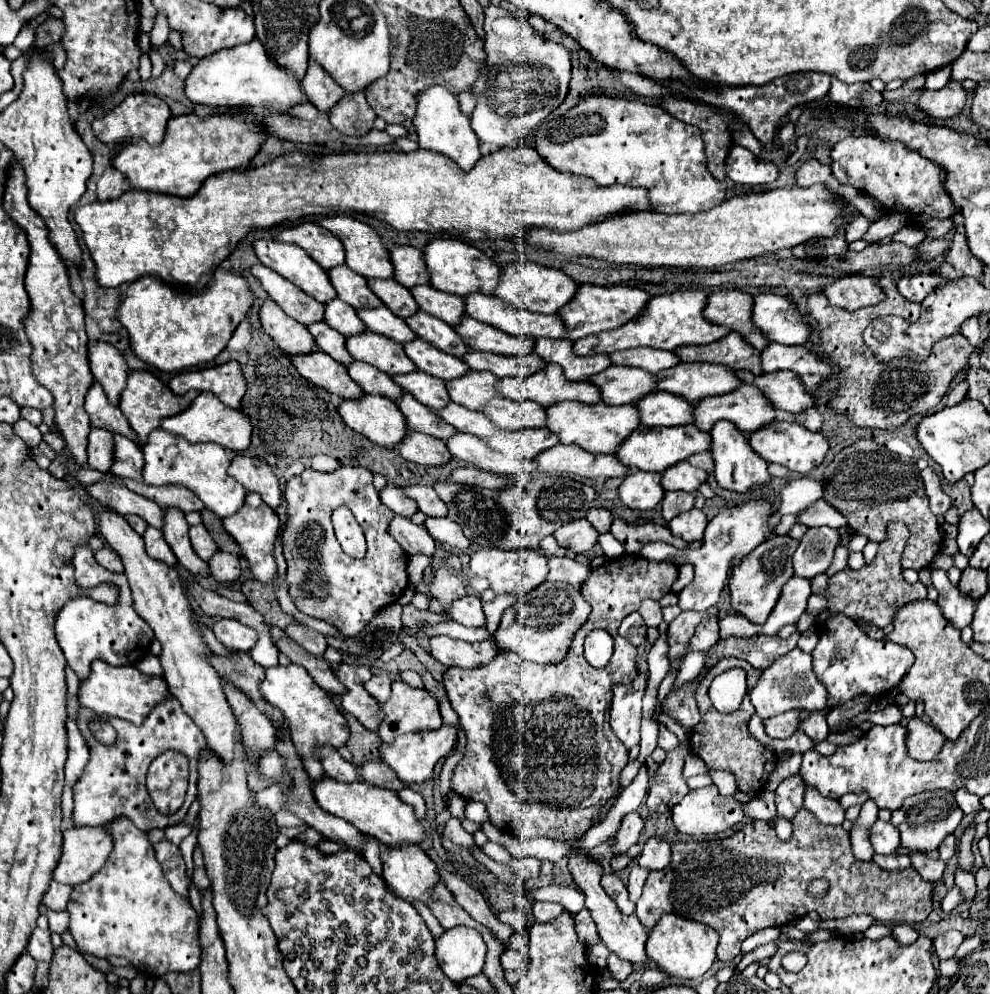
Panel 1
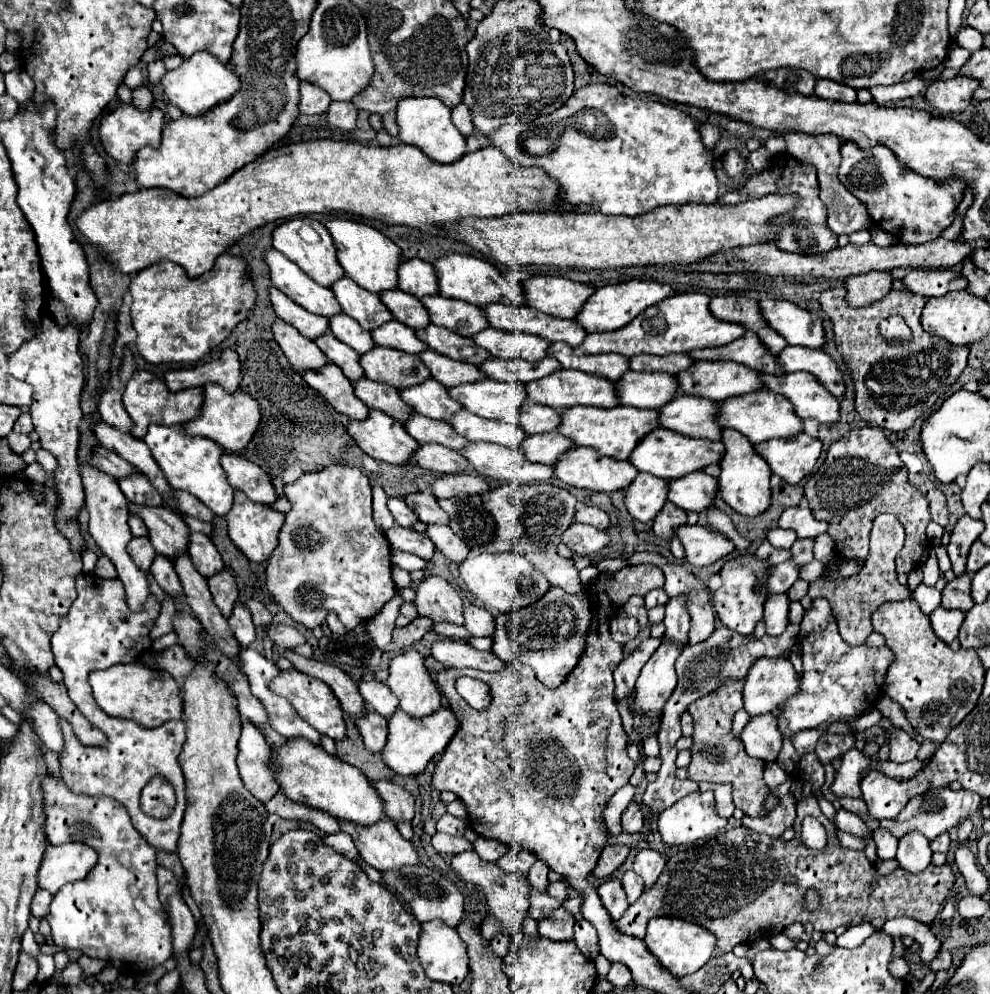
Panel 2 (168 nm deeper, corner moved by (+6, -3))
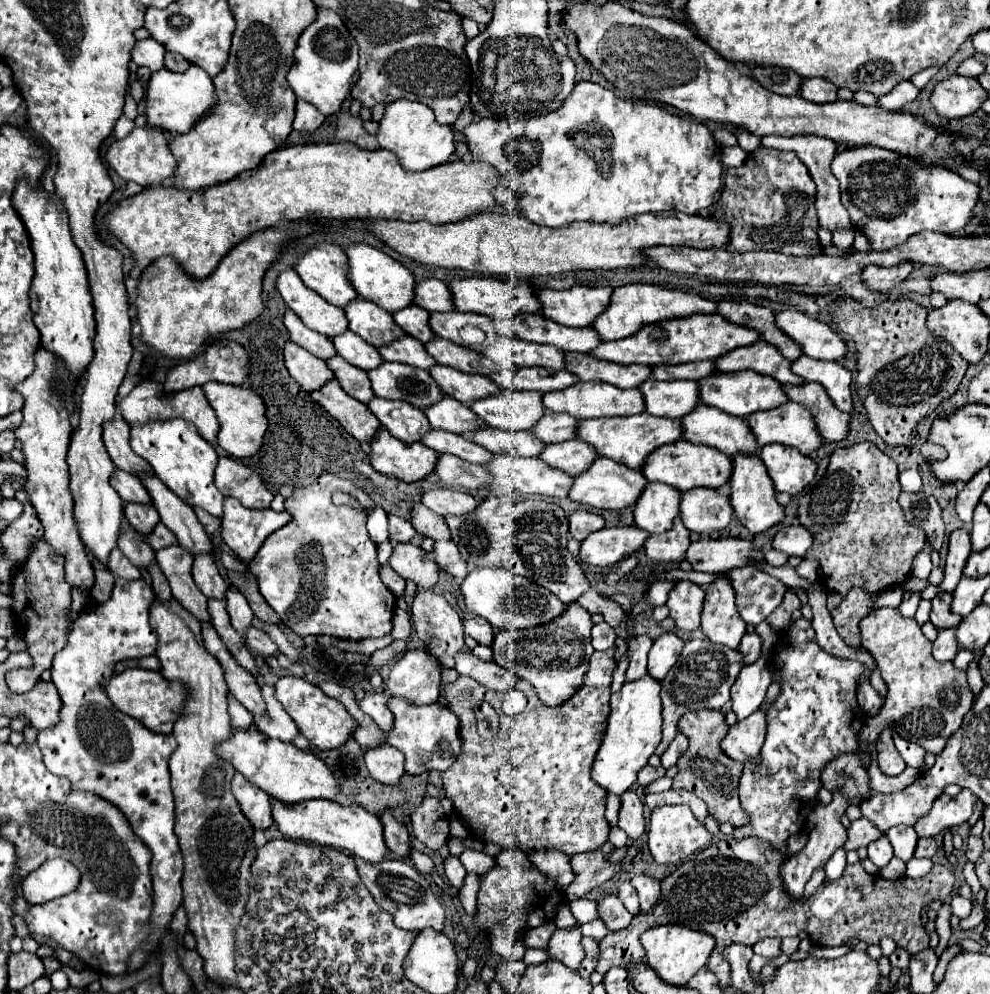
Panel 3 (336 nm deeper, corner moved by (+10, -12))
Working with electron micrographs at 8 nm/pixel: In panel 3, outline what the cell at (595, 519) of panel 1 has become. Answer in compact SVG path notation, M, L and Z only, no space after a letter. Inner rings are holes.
M576 511L568 517L568 521L570 521L570 533L578 541L584 541L590 533L600 531L606 525L606 521L600 515L594 515L590 511Z

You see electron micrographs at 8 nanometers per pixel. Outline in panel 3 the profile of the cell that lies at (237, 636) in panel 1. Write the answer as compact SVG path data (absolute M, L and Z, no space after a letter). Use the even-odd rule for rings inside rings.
M226 591L226 601L228 601L228 615L232 619L232 627L244 635L248 631L248 627L252 625L252 619L254 619L254 613L246 601L246 597L240 593L240 591Z

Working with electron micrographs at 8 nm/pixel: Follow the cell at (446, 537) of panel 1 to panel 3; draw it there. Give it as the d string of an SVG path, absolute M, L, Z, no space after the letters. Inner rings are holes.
M436 541L434 543L434 555L436 555L436 563L440 569L444 569L446 573L450 573L452 577L464 579L466 577L466 563L460 557L460 551L456 549L456 545L452 541Z

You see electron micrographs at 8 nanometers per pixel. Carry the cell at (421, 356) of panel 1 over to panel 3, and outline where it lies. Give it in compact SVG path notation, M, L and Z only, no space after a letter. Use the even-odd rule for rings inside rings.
M434 365L428 371L436 381L436 385L442 389L442 393L454 397L460 403L472 403L476 399L482 399L486 395L494 395L500 391L500 387L484 375L470 375L444 365Z

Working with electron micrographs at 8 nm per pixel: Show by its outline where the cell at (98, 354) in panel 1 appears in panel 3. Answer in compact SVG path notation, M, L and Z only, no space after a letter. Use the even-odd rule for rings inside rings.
M114 415L114 419L104 423L102 437L108 449L108 455L118 469L130 471L134 475L140 471L152 473L150 465L130 449L130 425L120 415Z

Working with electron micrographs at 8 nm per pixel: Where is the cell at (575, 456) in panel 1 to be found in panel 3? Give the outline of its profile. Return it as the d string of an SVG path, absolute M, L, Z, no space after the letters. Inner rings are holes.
M596 457L594 463L580 475L574 477L574 485L568 491L568 497L572 501L596 507L596 509L624 509L624 507L632 507L636 503L636 497L640 495L640 491L644 489L648 481L644 479L644 475L636 469L628 469L612 459L606 457Z

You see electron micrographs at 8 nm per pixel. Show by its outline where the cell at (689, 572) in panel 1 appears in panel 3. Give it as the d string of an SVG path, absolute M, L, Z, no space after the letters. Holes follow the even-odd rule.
M700 539L700 541L692 541L688 551L686 551L686 559L692 565L694 571L702 571L702 573L726 573L734 567L744 567L748 565L750 559L762 561L762 551L758 551L750 541L744 539Z

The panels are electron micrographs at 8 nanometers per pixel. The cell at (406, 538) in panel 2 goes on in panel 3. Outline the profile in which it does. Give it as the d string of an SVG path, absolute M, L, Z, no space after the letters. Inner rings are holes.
M396 543L390 567L404 579L412 579L418 589L432 589L438 581L438 565L432 561L432 557L412 545L412 543Z

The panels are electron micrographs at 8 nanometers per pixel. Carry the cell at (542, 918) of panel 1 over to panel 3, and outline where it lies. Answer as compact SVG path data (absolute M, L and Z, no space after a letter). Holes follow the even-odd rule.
M578 927L572 929L556 929L548 941L548 955L552 959L558 959L570 969L578 969L580 961L584 959L584 951L580 945L582 933Z

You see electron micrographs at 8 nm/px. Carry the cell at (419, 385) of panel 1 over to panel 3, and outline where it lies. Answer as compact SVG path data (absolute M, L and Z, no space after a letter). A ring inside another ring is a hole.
M444 395L438 403L430 405L428 409L422 409L424 415L428 417L432 429L444 429L450 433L470 433L472 429L480 429L484 427L484 423L480 421L480 417L476 417L476 413L472 413L472 409L448 395Z

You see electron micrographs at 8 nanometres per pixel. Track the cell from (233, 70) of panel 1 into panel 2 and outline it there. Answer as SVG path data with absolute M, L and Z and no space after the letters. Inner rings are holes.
M196 52L194 56L186 58L176 70L168 70L162 76L160 84L162 84L164 96L168 98L168 102L172 106L180 108L182 114L186 114L186 116L204 114L208 108L214 108L216 104L222 104L222 102L230 100L240 88L238 74L234 70L230 70L230 64L218 62L208 52Z

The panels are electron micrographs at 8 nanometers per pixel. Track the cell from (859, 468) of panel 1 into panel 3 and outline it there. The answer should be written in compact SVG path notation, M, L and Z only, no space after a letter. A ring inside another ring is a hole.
M862 441L850 447L834 449L830 457L830 465L818 485L810 489L800 499L798 521L812 533L814 543L804 555L804 559L814 559L820 563L824 575L824 587L846 595L852 587L864 585L864 589L872 589L878 593L892 585L902 585L910 577L910 567L916 557L924 549L926 533L920 527L914 527L906 521L904 511L898 503L902 487L898 481L898 467L894 459L890 459L884 451L880 451L874 443Z

